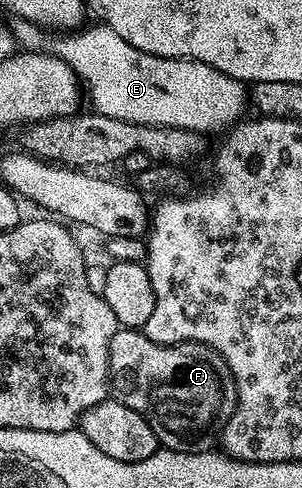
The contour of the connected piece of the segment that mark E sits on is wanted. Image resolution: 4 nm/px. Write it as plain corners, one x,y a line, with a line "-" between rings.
101,23
59,37
53,52
70,64
95,113
136,125
207,131
233,126
248,109
247,86
208,63
145,53

